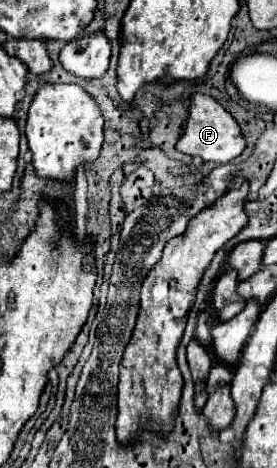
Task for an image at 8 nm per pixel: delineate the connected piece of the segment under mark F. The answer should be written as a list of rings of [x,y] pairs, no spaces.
[[[194,93],[188,107],[188,121],[184,125],[184,133],[180,135],[176,149],[194,157],[200,157],[202,161],[216,161],[216,163],[228,163],[236,159],[246,147],[244,137],[240,135],[240,127],[234,121],[234,117],[210,95]]]

